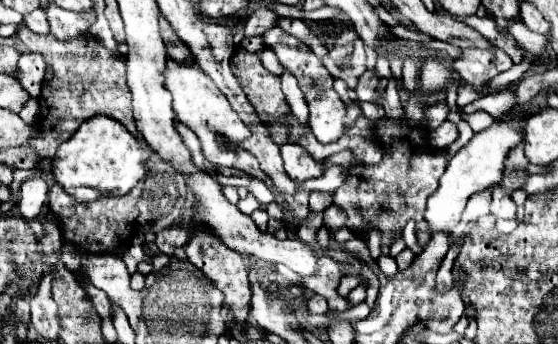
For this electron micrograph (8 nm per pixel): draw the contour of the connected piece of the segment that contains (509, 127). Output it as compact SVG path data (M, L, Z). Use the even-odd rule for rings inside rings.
M532 110L520 112L514 118L494 122L486 130L472 136L472 140L460 148L454 158L450 160L444 176L440 178L438 190L428 198L428 210L426 210L426 222L434 230L442 228L454 228L454 224L460 222L462 212L466 208L466 202L470 196L486 190L488 186L494 186L502 180L504 174L504 160L508 154L524 140L524 120L532 114Z

